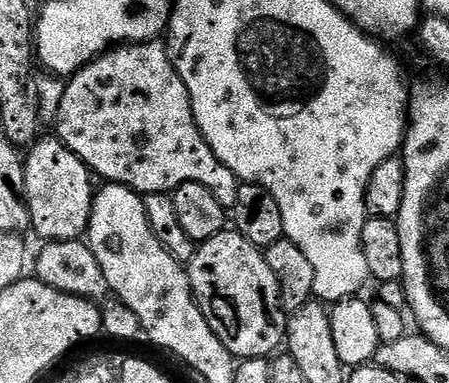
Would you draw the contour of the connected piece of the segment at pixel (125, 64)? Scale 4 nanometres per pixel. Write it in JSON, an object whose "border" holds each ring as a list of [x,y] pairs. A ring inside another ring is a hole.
{"border":[[[162,41],[148,43],[128,43],[111,47],[97,59],[84,65],[75,75],[69,76],[64,95],[60,100],[56,124],[57,138],[95,176],[106,183],[119,183],[130,187],[145,197],[152,193],[172,193],[185,183],[204,185],[220,201],[220,205],[233,209],[240,180],[212,153],[208,141],[196,125],[192,113],[190,94],[180,81],[180,73],[172,65],[166,44]]]}

